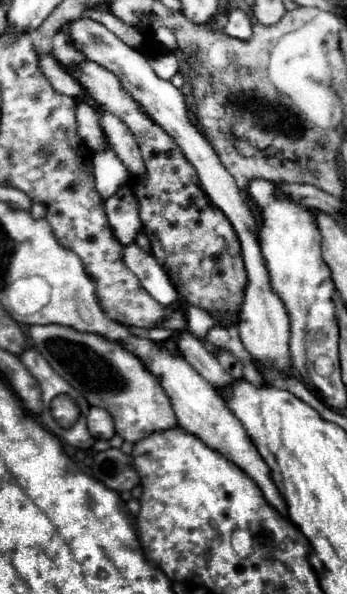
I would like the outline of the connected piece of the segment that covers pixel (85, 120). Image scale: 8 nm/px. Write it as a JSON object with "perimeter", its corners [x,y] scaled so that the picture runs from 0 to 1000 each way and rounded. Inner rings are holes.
{"perimeter":[[[248,172],[225,175],[225,182],[219,182],[219,209],[225,209],[225,226],[254,242],[254,249],[294,253],[311,242],[294,215],[282,209],[282,192],[271,189],[271,182],[259,175],[248,175]]]}

